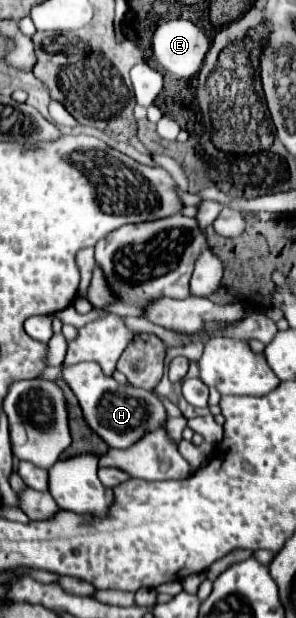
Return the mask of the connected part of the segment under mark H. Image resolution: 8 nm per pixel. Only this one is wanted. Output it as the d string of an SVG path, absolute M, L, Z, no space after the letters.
M96 362L64 364L62 378L76 394L84 412L84 420L88 420L88 426L92 426L92 430L100 434L100 438L104 438L104 442L108 442L108 446L112 448L132 446L146 432L158 428L166 420L164 406L152 392L134 386L120 386L114 378L104 376Z

